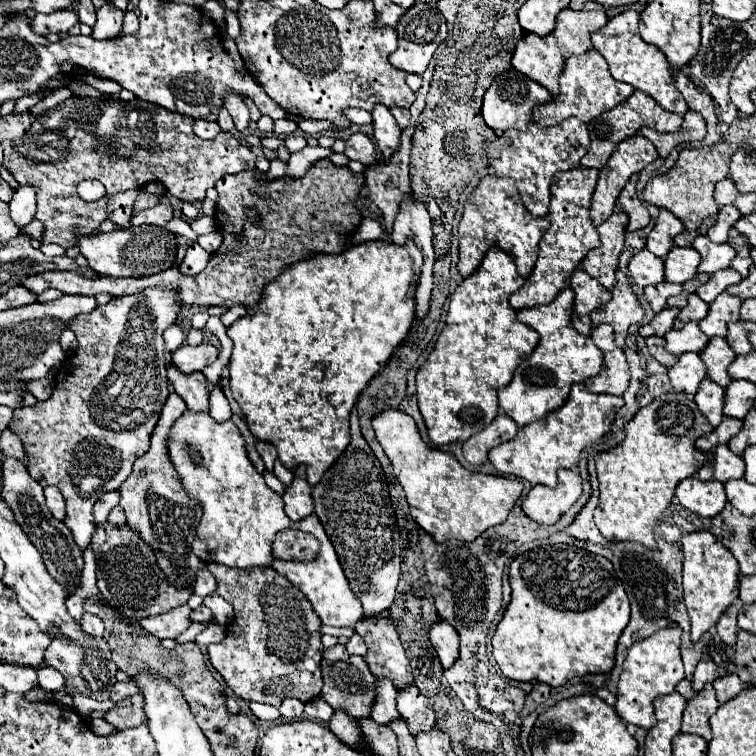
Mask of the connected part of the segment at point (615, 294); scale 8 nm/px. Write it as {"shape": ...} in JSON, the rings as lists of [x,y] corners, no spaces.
{"shape":[[[616,271],[616,279],[618,279],[618,283],[612,291],[610,303],[604,305],[602,309],[596,309],[590,317],[592,317],[594,325],[598,325],[598,323],[612,325],[616,331],[616,345],[624,347],[628,327],[644,319],[644,309],[636,297],[636,293],[632,291],[628,277],[622,271]]]}

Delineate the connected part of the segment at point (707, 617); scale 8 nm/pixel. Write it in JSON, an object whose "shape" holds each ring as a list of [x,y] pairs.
{"shape":[[[696,531],[682,537],[682,553],[684,553],[684,571],[682,571],[682,585],[684,585],[684,603],[688,607],[688,615],[692,621],[692,641],[696,643],[702,633],[712,629],[720,615],[732,605],[734,597],[738,595],[738,581],[740,569],[734,555],[708,531]]]}

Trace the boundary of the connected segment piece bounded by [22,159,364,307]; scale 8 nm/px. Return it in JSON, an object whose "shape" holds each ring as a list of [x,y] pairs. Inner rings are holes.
{"shape":[[[320,159],[316,161],[302,179],[276,179],[276,181],[258,181],[256,175],[260,175],[260,171],[244,171],[244,173],[236,173],[232,177],[222,177],[216,183],[216,191],[220,195],[218,199],[218,225],[220,225],[220,233],[224,237],[220,249],[216,253],[210,255],[208,267],[194,277],[186,277],[182,275],[176,267],[166,269],[162,273],[150,275],[150,277],[138,277],[138,279],[116,279],[116,277],[100,277],[96,281],[88,279],[88,277],[80,277],[78,273],[68,273],[68,271],[48,271],[48,273],[40,273],[40,275],[32,275],[26,277],[22,281],[22,285],[40,295],[46,289],[60,289],[64,295],[98,295],[98,293],[110,293],[112,297],[122,297],[122,295],[132,295],[132,293],[140,293],[146,287],[166,287],[166,289],[176,289],[180,293],[180,301],[182,305],[200,305],[200,307],[210,307],[210,305],[244,305],[244,307],[252,307],[258,303],[264,287],[272,281],[278,279],[278,275],[282,275],[290,265],[310,259],[312,255],[318,253],[342,253],[348,245],[348,235],[358,227],[358,223],[362,221],[360,211],[356,209],[356,199],[360,195],[360,189],[364,185],[364,175],[362,173],[352,173],[348,167],[336,167],[330,159]],[[246,207],[256,207],[260,213],[260,221],[252,223],[246,217]]]}

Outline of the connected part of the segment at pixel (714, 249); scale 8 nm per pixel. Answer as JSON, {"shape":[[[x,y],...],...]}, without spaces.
{"shape":[[[698,235],[694,239],[694,247],[702,255],[702,263],[700,263],[698,271],[708,273],[708,275],[712,275],[712,273],[716,273],[716,271],[720,271],[724,267],[730,267],[732,259],[736,257],[736,251],[728,243],[716,245],[706,235]]]}

